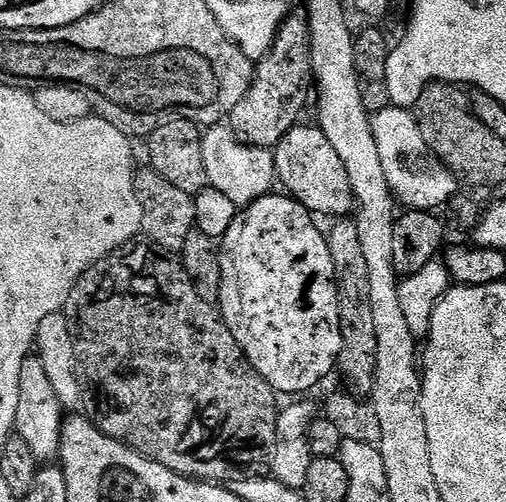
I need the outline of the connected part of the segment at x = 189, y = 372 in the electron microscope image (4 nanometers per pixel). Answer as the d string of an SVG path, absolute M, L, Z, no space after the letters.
M137 240L128 246L123 246L106 256L102 262L93 265L77 281L69 297L68 305L75 319L77 353L83 382L88 389L89 386L93 389L91 417L108 438L122 442L124 446L130 446L136 454L141 454L152 462L163 464L187 478L228 484L235 480L260 478L270 473L273 453L277 447L278 395L267 379L250 364L249 358L235 340L235 336L231 336L231 328L227 328L227 324L221 319L220 309L199 296L191 276L185 271L184 264L176 253L150 240Z

